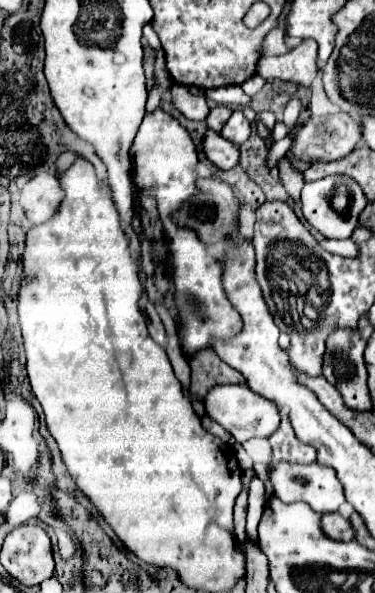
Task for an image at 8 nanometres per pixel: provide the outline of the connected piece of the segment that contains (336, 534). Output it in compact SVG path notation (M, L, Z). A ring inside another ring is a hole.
M339 512L323 514L323 516L321 516L321 526L323 526L323 532L325 532L329 538L335 538L337 542L349 542L349 540L353 540L353 536L355 536L349 520L343 520L343 518L339 516Z

